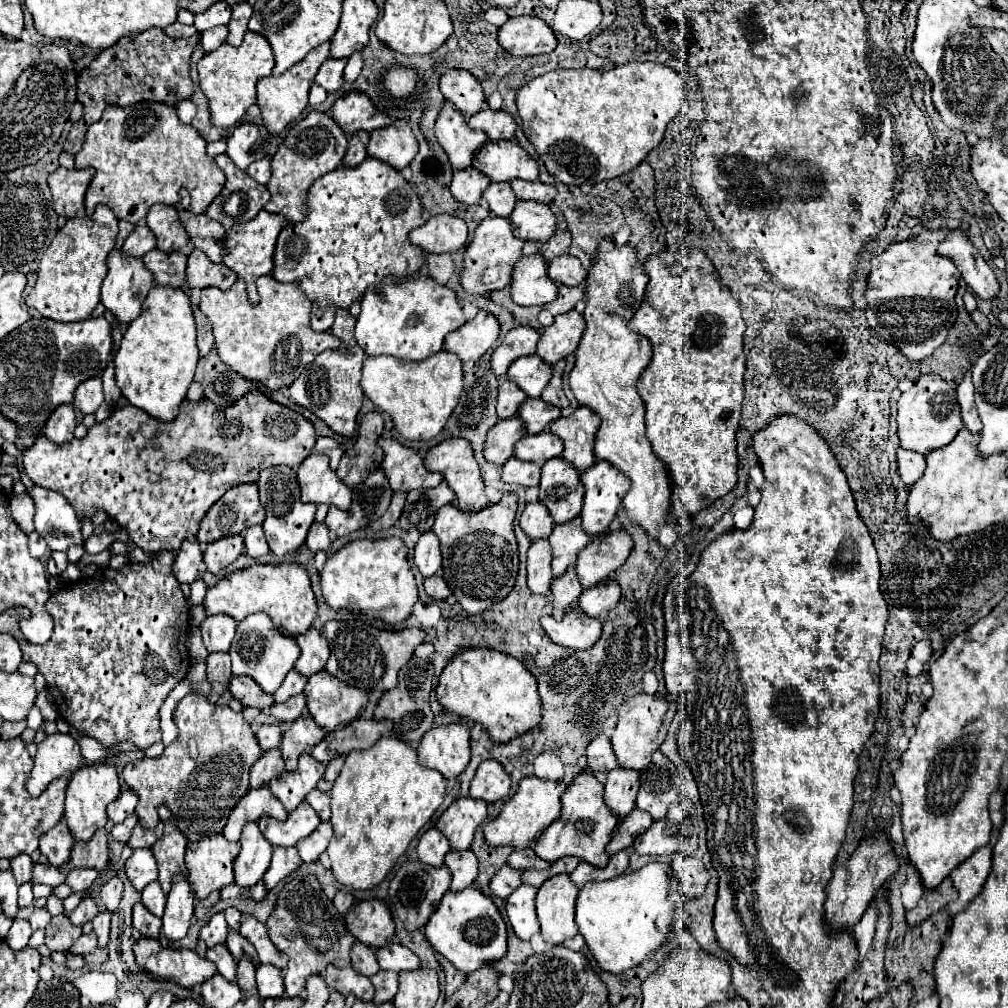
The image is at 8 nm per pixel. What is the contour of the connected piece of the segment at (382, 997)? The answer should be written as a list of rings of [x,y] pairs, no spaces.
[[[379,971],[371,977],[371,983],[375,987],[373,1003],[381,1005],[387,1001],[393,1001],[393,997],[397,995],[397,977],[399,977],[399,973],[395,973],[395,971]]]

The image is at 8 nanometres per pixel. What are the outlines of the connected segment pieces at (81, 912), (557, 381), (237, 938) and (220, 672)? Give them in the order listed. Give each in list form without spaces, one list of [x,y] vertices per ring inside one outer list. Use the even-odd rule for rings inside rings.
[[[89,897],[89,899],[81,899],[79,907],[73,913],[69,913],[69,919],[73,925],[81,927],[81,925],[93,921],[95,915],[97,915],[97,905],[95,905],[95,899]]]
[[[561,359],[559,363],[553,365],[553,377],[551,377],[549,385],[545,387],[545,391],[541,393],[541,399],[543,399],[545,403],[553,403],[555,407],[569,409],[569,399],[565,397],[563,387],[561,387],[561,375],[563,375],[563,369],[565,369],[565,359]]]
[[[229,929],[229,937],[227,937],[227,943],[225,943],[225,945],[227,945],[227,949],[231,951],[231,955],[233,955],[235,961],[239,961],[243,955],[249,955],[251,961],[253,961],[255,965],[259,965],[259,959],[257,959],[257,953],[255,953],[253,945],[247,943],[247,941],[239,935],[239,931]]]
[[[211,653],[207,657],[207,683],[209,683],[209,703],[217,703],[221,695],[229,687],[231,679],[231,667],[229,667],[229,653]]]

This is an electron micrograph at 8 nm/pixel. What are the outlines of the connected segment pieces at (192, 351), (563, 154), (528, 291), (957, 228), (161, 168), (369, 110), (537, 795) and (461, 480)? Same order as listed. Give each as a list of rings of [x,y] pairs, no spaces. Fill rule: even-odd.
[[[153,287],[143,301],[141,315],[129,323],[113,361],[117,387],[129,403],[141,407],[155,419],[173,421],[187,395],[199,361],[195,319],[189,297],[183,291],[173,291],[169,287]]]
[[[625,63],[611,71],[603,69],[557,69],[535,77],[517,91],[517,109],[525,137],[533,143],[549,175],[565,185],[595,185],[619,177],[645,161],[647,153],[663,141],[663,133],[681,111],[687,95],[683,77],[661,63]]]
[[[539,253],[521,257],[513,269],[511,299],[517,305],[545,305],[557,297],[557,285],[547,277],[545,259]]]
[[[963,223],[945,225],[949,233],[939,243],[937,253],[953,259],[957,269],[961,271],[965,283],[973,289],[973,293],[981,299],[995,299],[999,293],[999,283],[995,279],[993,269],[985,263],[979,249],[973,245],[967,227]]]
[[[141,101],[131,107],[109,105],[103,117],[89,127],[85,143],[75,155],[75,167],[95,169],[85,195],[87,215],[93,215],[97,205],[107,205],[117,219],[133,225],[141,223],[155,203],[175,207],[181,189],[191,193],[189,209],[199,215],[225,185],[225,173],[207,155],[201,135],[181,123],[171,105],[157,101]]]
[[[345,93],[333,105],[333,119],[335,123],[347,133],[353,135],[357,131],[375,131],[387,127],[391,119],[387,115],[377,113],[373,103],[365,93]]]
[[[525,777],[519,781],[517,793],[505,801],[497,819],[485,825],[485,841],[493,847],[509,845],[515,849],[531,847],[531,843],[561,815],[561,795],[565,793],[567,785],[563,781],[547,781],[539,777]]]
[[[445,439],[445,441],[441,441],[439,445],[435,445],[425,455],[423,463],[425,463],[425,467],[429,471],[437,471],[437,473],[443,475],[443,479],[447,481],[447,485],[455,493],[457,507],[461,511],[475,513],[475,511],[481,511],[481,509],[485,509],[489,505],[487,495],[485,495],[485,483],[483,483],[481,473],[479,473],[479,465],[477,465],[477,461],[473,457],[473,449],[469,447],[469,443],[465,439]]]

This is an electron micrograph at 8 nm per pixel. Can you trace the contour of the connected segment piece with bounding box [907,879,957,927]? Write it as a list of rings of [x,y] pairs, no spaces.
[[[945,879],[945,883],[941,883],[937,889],[933,891],[925,891],[923,897],[919,899],[919,905],[913,911],[907,911],[907,923],[919,925],[921,921],[925,921],[929,915],[939,913],[949,901],[957,899],[957,891],[951,885],[951,879]]]

